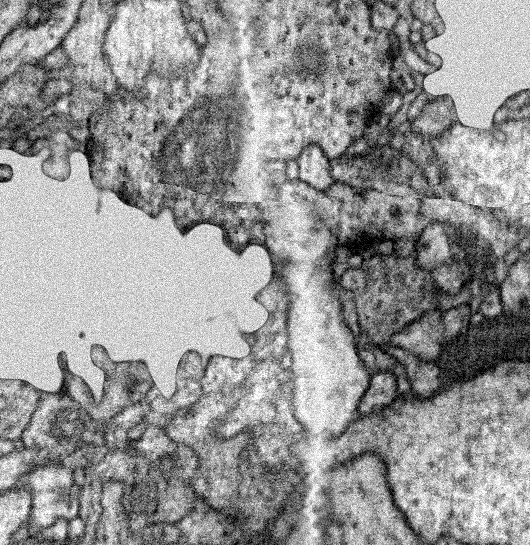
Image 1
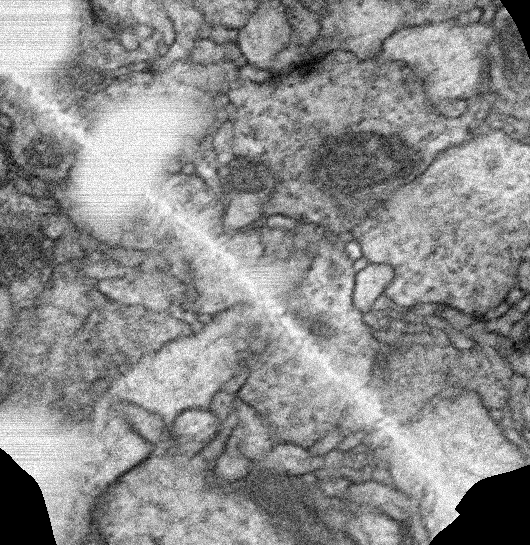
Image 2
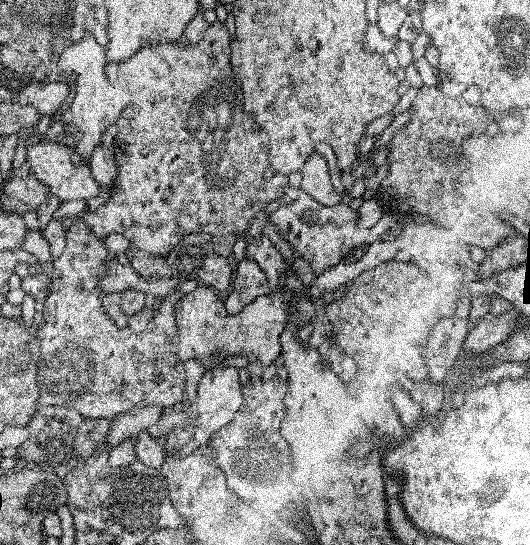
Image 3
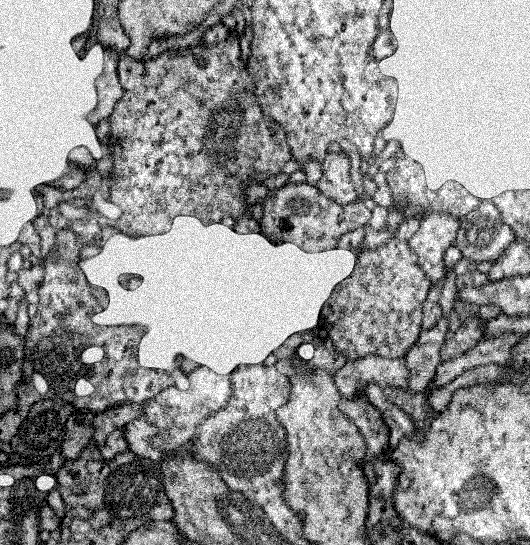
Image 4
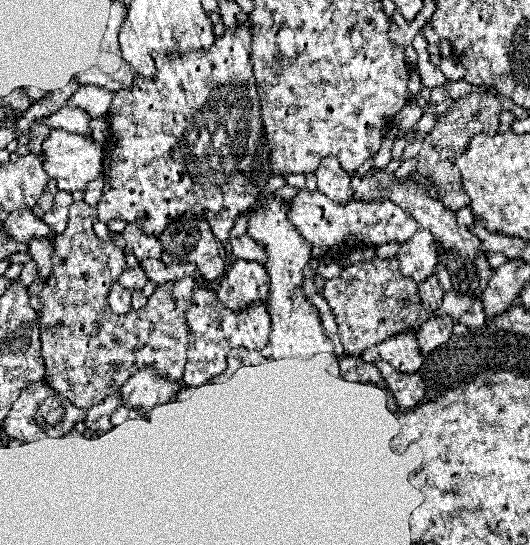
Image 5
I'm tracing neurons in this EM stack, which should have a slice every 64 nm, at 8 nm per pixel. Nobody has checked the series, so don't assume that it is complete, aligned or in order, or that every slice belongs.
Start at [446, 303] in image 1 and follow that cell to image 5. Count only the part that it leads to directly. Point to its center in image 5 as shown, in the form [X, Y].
[454, 305]

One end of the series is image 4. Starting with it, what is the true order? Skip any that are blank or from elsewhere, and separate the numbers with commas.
4, 3, 2, 5, 1

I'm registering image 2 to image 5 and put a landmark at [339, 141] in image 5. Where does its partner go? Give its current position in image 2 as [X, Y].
[408, 271]

